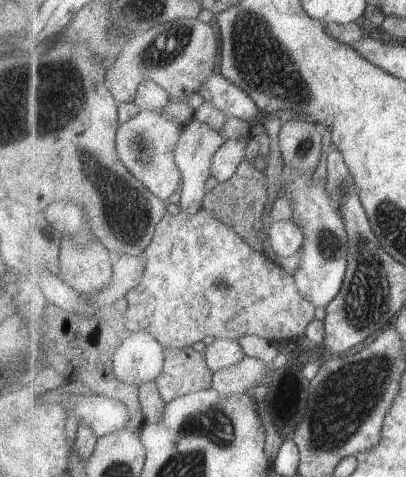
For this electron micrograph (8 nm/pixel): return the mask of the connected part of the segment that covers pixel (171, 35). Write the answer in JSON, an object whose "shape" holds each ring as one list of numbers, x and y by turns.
{"shape":[[196,18,172,20,131,36,120,59,110,67,105,82,118,104,134,101,138,85,147,80,168,91,173,101,186,101,214,73,218,51,218,37,210,23]]}

